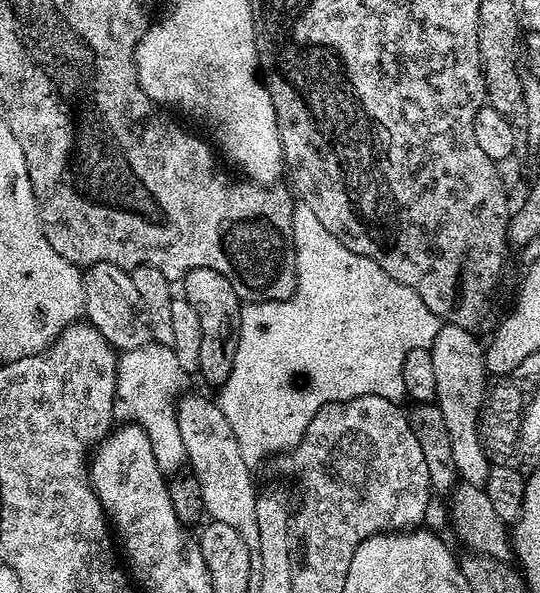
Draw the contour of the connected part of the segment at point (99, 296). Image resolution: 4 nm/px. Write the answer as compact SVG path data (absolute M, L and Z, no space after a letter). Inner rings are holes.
M97 262L90 267L89 276L83 280L83 301L86 303L86 317L116 351L140 350L152 341L151 329L143 314L141 296L137 296L137 288L133 288L131 275L123 267L108 262ZM94 298L95 302L91 302Z

